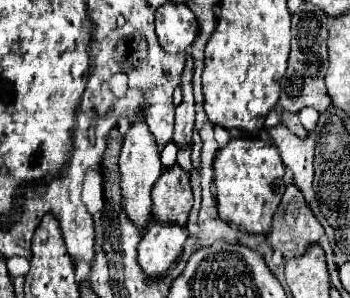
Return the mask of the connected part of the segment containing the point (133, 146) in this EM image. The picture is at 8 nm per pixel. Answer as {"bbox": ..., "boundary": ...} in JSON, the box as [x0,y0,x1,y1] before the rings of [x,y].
{"bbox":[120,114,162,230],"boundary":[[[138,114],[134,126],[130,126],[126,138],[124,138],[124,148],[120,152],[120,186],[122,186],[122,206],[126,216],[140,226],[140,230],[146,230],[150,222],[150,212],[152,212],[152,186],[162,174],[162,162],[160,162],[160,152],[154,142],[154,136],[148,132],[142,114]]]}

